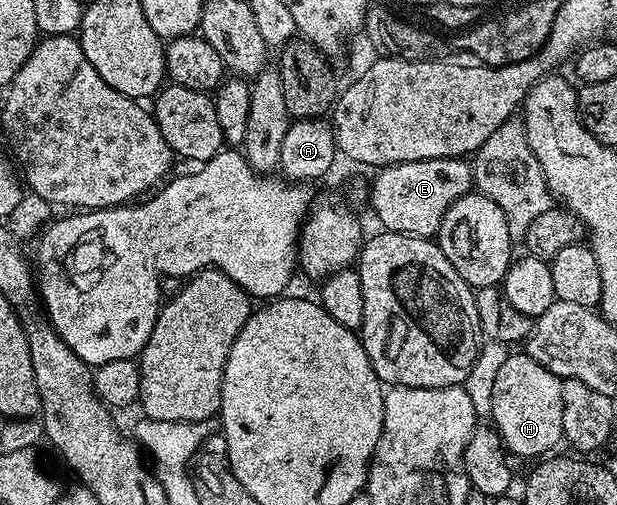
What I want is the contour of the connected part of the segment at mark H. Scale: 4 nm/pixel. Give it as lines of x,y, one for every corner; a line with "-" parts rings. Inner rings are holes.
526,353
506,356
492,379
490,423
500,434
509,456
521,455
524,459
535,460
555,452
555,447
561,446
564,437
561,379
550,373
550,369
538,365
538,361

